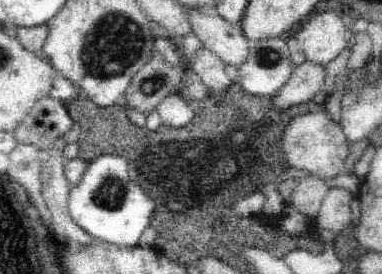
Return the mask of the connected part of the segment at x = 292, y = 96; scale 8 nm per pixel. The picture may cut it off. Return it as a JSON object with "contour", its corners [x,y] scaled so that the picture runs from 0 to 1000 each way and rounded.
{"contour":[[[809,219],[772,241],[764,285],[715,350],[715,391],[751,398],[804,361],[819,361],[848,318],[856,274],[851,263],[846,234]]]}

